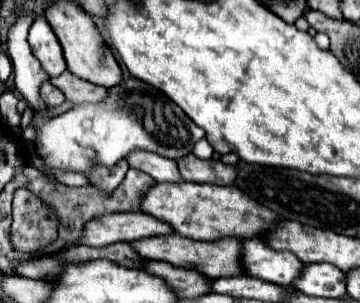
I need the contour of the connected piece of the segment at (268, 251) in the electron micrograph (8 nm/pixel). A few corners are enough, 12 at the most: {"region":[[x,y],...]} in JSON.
{"region":[[243,242],[247,276],[281,286],[303,270],[295,254]]}

